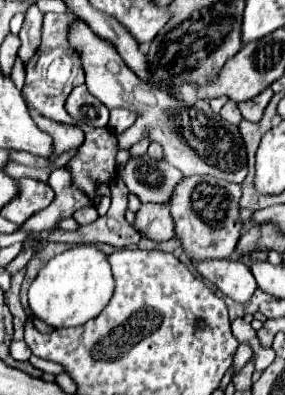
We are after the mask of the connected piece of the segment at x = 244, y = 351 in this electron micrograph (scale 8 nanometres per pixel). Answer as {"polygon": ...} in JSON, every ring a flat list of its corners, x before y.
{"polygon":[[245,343,239,344,239,347,237,347,237,353,235,353,235,359,233,359,232,363,234,375,241,370,241,367,243,367,249,359,251,359,251,355,253,355,253,349,251,349,249,345,245,345]]}

